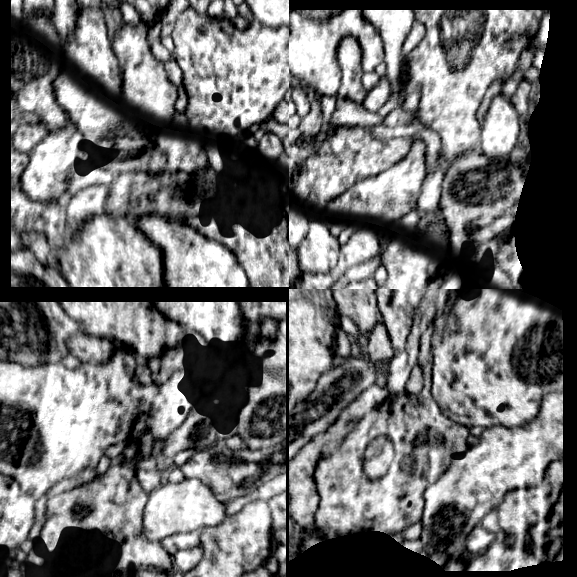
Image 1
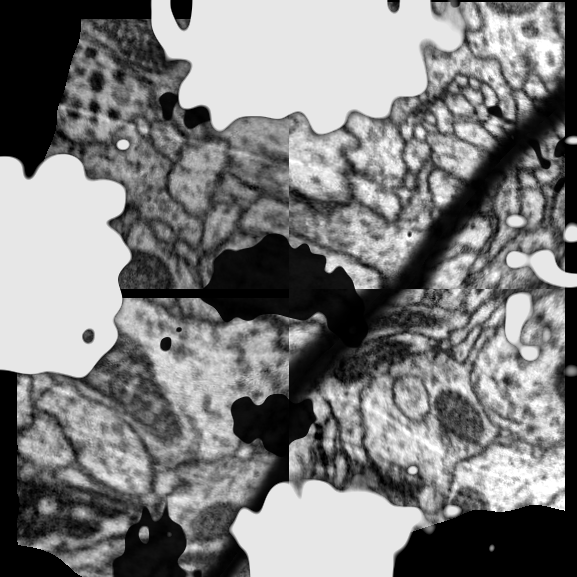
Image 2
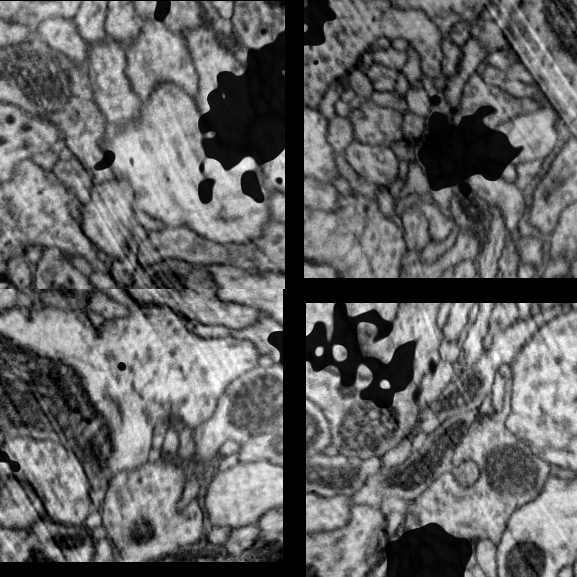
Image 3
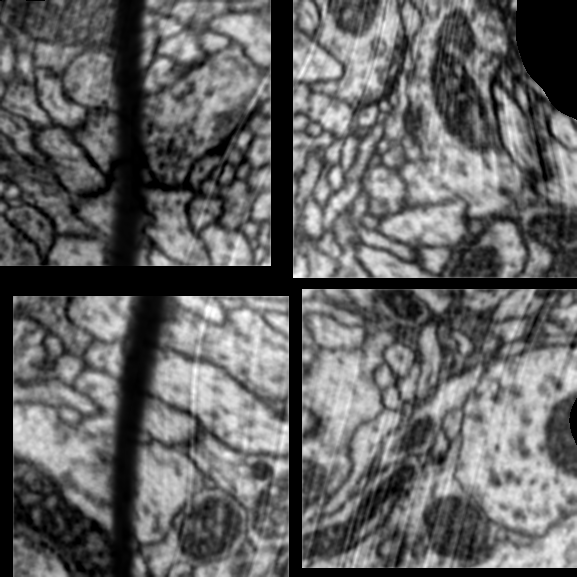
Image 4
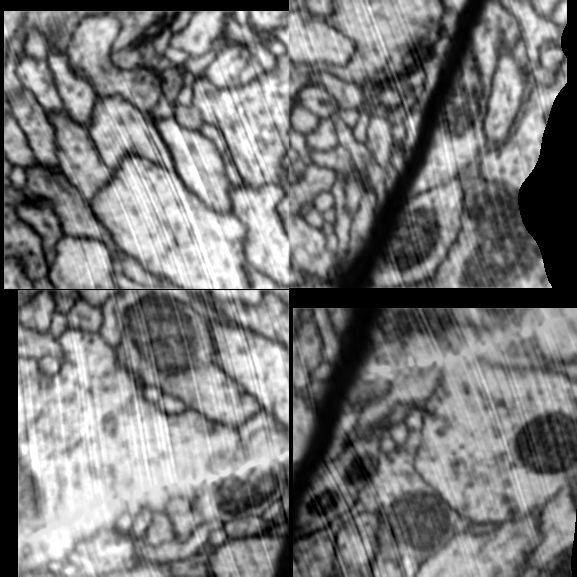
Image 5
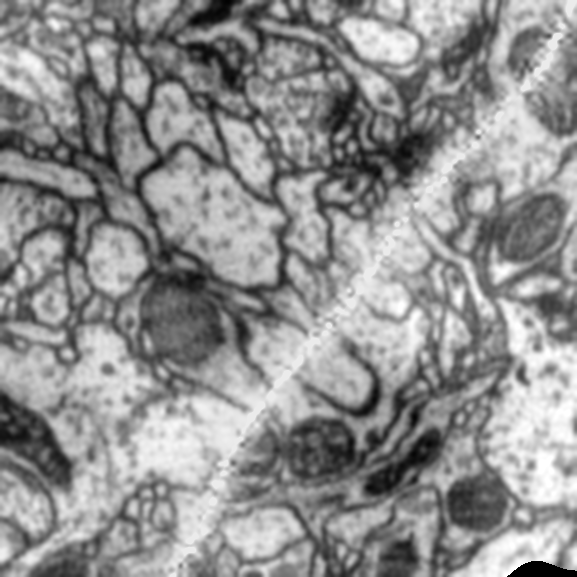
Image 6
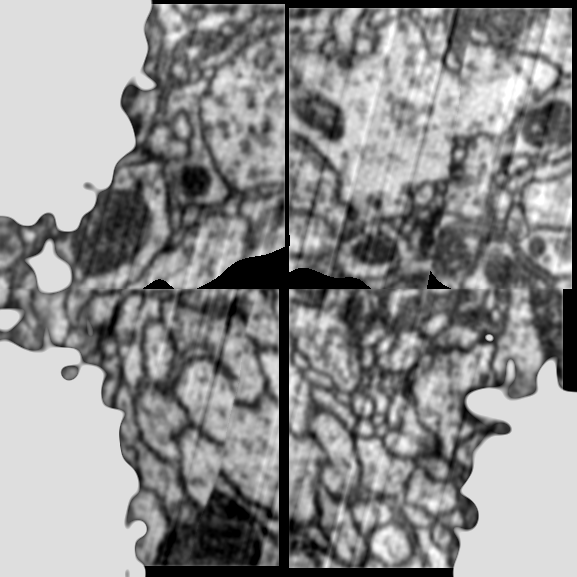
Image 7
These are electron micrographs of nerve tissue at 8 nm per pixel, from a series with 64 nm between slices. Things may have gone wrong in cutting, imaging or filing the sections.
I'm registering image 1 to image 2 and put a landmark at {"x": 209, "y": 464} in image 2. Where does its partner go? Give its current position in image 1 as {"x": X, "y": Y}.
{"x": 73, "y": 490}

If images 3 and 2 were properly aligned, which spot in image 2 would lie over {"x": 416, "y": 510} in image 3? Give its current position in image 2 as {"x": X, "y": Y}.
{"x": 351, "y": 417}

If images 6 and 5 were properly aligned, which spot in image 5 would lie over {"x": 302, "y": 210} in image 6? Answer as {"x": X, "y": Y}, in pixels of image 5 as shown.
{"x": 271, "y": 231}

